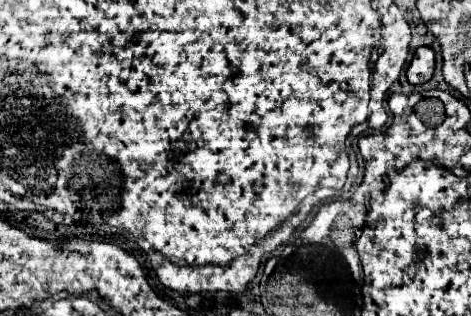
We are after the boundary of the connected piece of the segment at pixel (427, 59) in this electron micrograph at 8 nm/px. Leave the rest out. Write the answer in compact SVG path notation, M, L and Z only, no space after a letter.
M419 47L407 67L407 81L411 85L421 85L431 79L435 71L435 53L431 47Z

